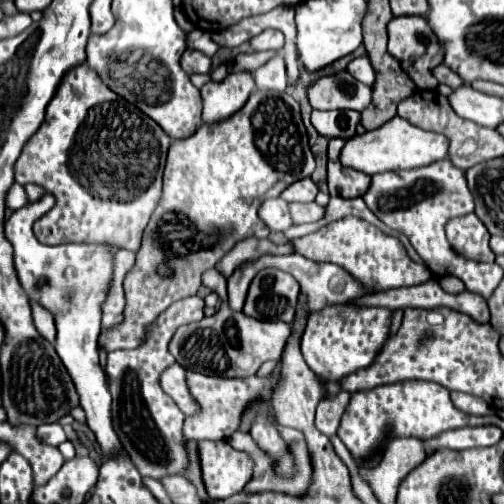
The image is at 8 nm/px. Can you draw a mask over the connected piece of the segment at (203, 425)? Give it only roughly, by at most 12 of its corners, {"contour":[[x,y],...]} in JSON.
{"contour":[[186,372],[200,412],[186,440],[228,440],[244,410],[272,400],[280,372],[222,378]]}

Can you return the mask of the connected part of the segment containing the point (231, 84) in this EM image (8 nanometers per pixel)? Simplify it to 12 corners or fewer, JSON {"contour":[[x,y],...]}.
{"contour":[[250,72],[202,86],[202,122],[218,122],[246,104]]}

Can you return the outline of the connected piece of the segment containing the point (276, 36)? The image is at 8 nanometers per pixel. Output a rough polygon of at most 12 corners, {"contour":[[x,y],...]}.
{"contour":[[264,30],[250,40],[254,50],[280,50],[284,34]]}

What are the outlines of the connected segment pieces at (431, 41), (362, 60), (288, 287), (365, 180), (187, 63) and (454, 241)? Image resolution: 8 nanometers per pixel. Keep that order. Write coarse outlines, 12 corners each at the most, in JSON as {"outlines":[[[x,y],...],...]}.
{"outlines":[[[422,16],[388,24],[388,52],[416,88],[434,90],[442,44]],[[368,56],[350,60],[346,66],[356,80],[374,84],[374,68]],[[264,268],[242,312],[290,324],[300,286],[292,274]],[[344,140],[328,142],[330,196],[364,196],[370,176],[338,160]],[[184,54],[180,64],[186,74],[210,72],[206,54]],[[476,214],[448,220],[446,238],[464,258],[495,261]]]}

